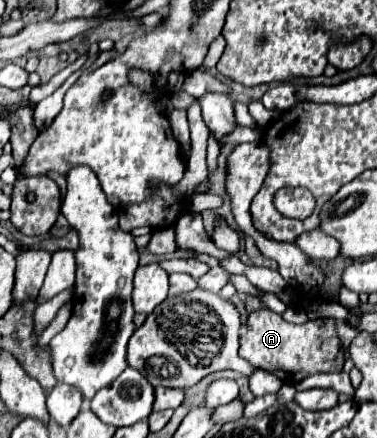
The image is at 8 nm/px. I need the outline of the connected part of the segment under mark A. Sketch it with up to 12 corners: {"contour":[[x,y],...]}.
{"contour":[[247,317],[239,357],[289,385],[343,369],[333,319]]}

